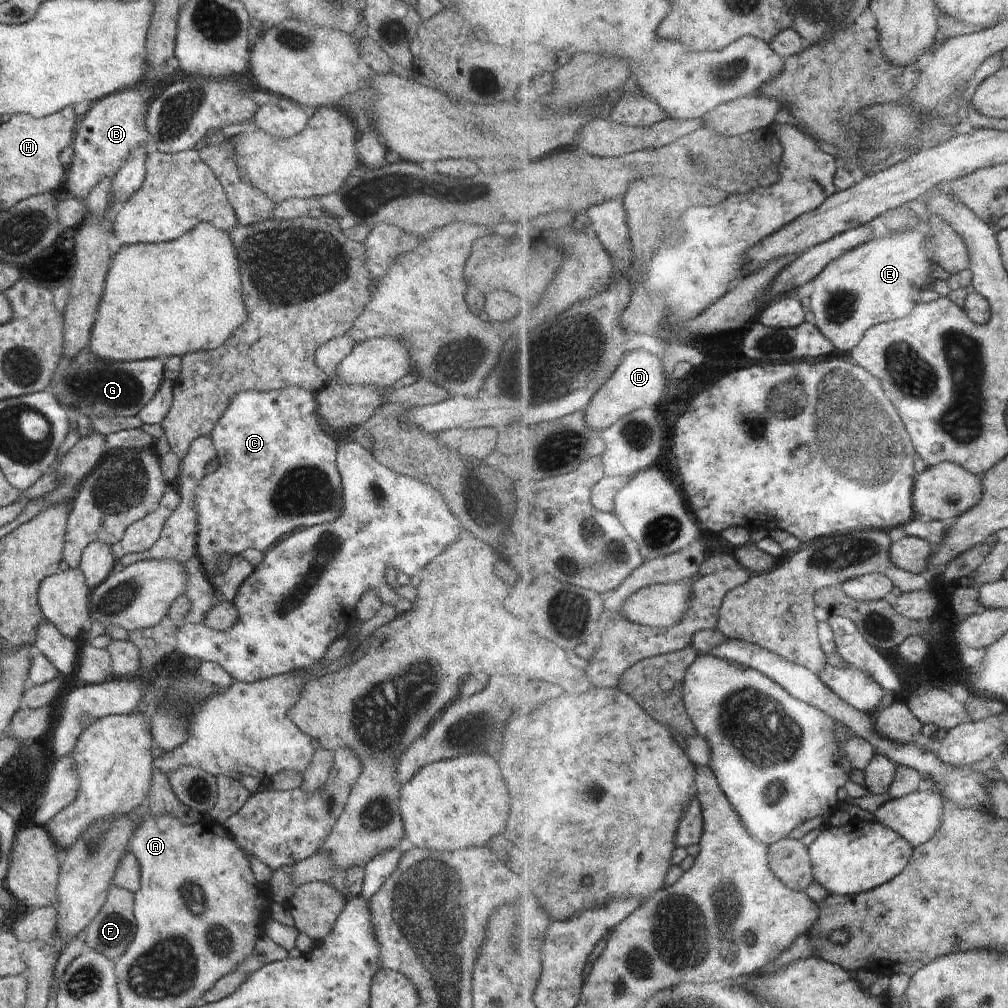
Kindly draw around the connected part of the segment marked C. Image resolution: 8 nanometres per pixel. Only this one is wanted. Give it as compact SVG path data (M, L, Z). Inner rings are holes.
M303 388L244 391L231 399L210 434L219 468L212 474L205 473L195 491L199 514L197 554L210 579L219 580L213 575L218 574L217 566L224 557L230 560L246 548L266 552L280 536L337 519L343 507L341 474L336 466L337 445L320 418L314 394Z

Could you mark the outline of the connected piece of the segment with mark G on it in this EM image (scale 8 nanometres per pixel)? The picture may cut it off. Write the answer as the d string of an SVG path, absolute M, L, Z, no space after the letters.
M82 349L73 359L60 359L45 391L54 395L68 411L76 412L76 417L124 418L137 416L144 405L151 401L164 379L164 359L112 362L101 359L88 349Z

